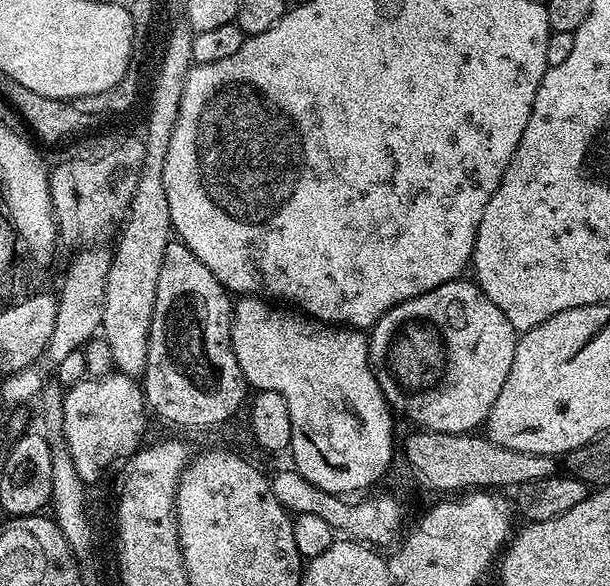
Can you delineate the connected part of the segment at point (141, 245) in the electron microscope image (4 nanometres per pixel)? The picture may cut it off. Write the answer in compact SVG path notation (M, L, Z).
M188 28L177 29L169 37L169 49L173 53L166 55L153 81L153 94L149 97L149 118L145 121L143 132L143 171L137 177L137 190L129 205L129 215L112 246L113 258L105 280L101 333L111 347L116 372L134 379L140 378L145 371L147 343L155 311L155 291L159 287L159 267L163 267L163 255L174 236L171 211L167 207L167 191L163 191L163 163L167 159L171 131L175 131L175 119L179 119L179 103L183 99L187 72L185 57L192 47L193 38Z

